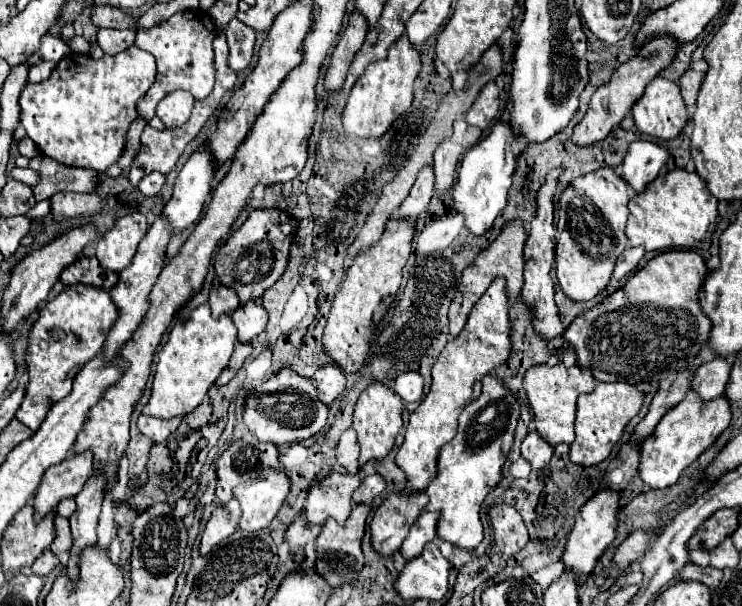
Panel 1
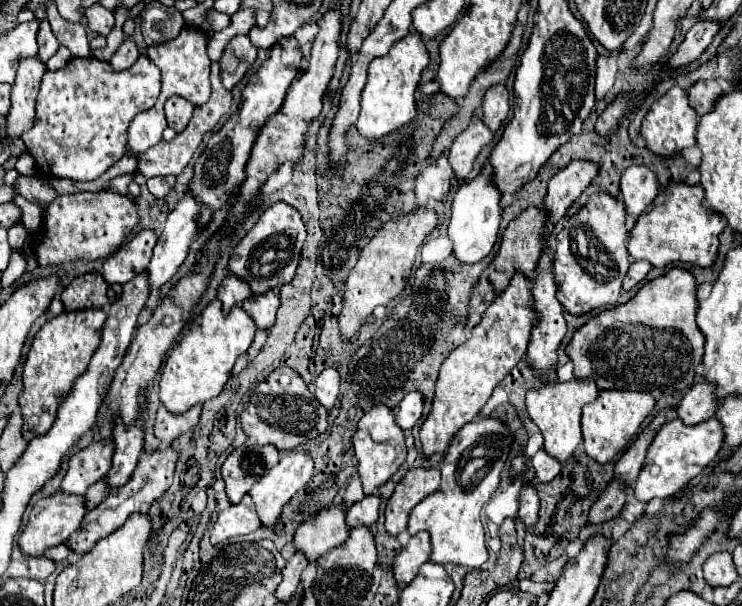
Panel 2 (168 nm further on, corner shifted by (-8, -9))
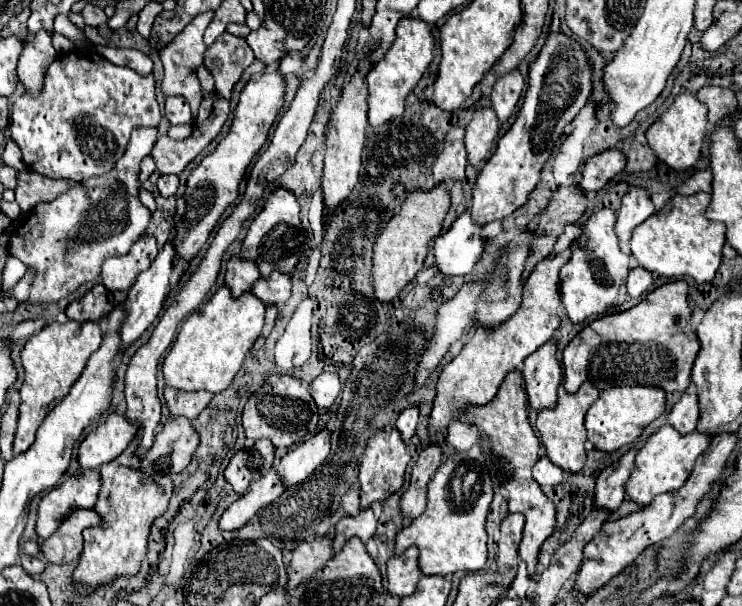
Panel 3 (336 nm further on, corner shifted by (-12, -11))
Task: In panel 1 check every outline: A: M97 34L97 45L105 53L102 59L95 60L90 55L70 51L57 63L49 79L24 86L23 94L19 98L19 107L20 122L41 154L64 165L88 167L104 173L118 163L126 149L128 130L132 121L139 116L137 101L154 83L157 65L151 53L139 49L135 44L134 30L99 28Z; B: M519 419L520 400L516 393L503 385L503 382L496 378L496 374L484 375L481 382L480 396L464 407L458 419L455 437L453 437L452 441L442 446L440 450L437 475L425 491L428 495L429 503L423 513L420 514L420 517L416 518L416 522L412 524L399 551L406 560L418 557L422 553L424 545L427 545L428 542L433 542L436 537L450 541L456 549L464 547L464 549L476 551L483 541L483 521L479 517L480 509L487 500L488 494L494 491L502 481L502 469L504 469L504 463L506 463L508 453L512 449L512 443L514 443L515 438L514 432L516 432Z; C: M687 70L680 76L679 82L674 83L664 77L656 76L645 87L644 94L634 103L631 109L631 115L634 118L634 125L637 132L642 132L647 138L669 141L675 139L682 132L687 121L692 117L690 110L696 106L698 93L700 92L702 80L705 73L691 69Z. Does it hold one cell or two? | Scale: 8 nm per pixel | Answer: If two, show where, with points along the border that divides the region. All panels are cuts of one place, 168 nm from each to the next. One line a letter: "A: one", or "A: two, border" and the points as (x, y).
A: two, border (134, 44), (115, 54), (105, 55)
B: two, border (425, 510), (437, 513), (437, 536)
C: two, border (678, 83), (684, 103), (690, 109)

